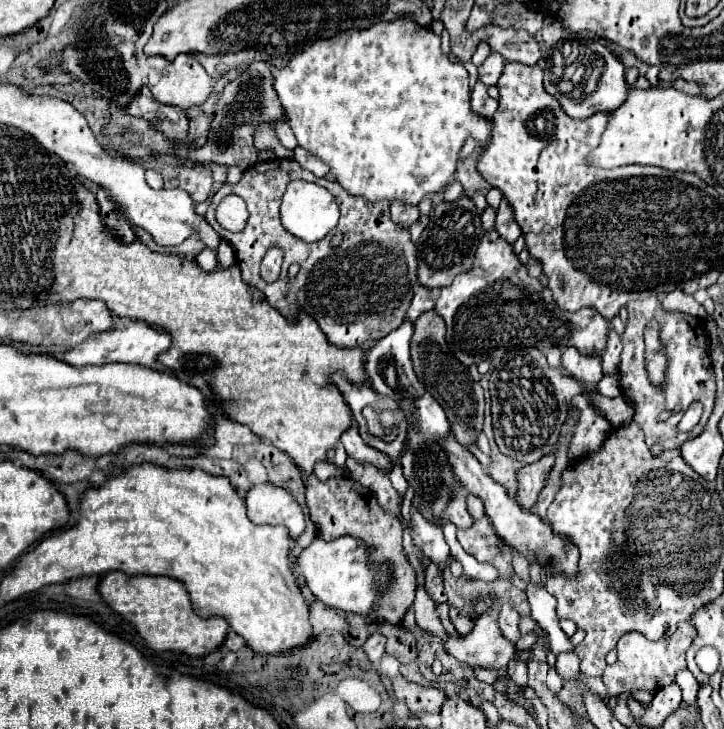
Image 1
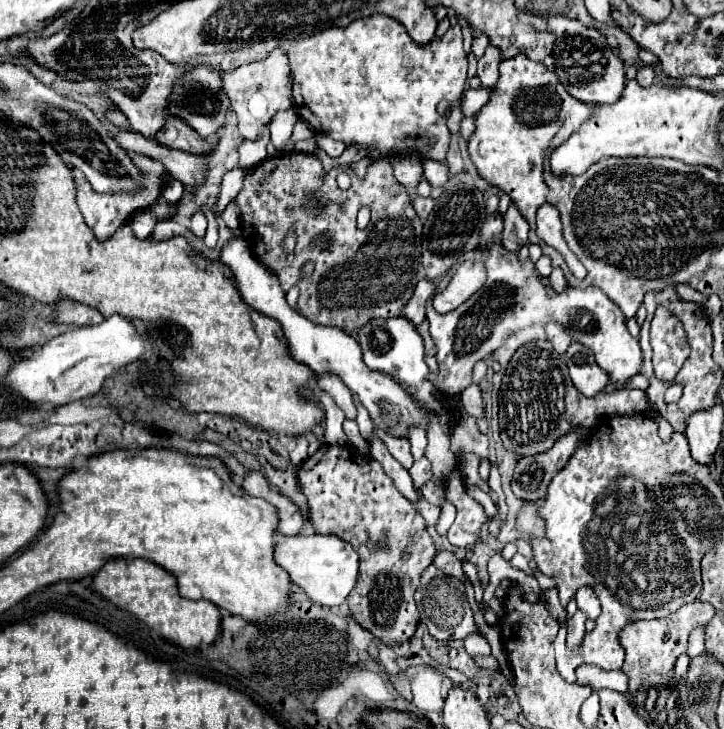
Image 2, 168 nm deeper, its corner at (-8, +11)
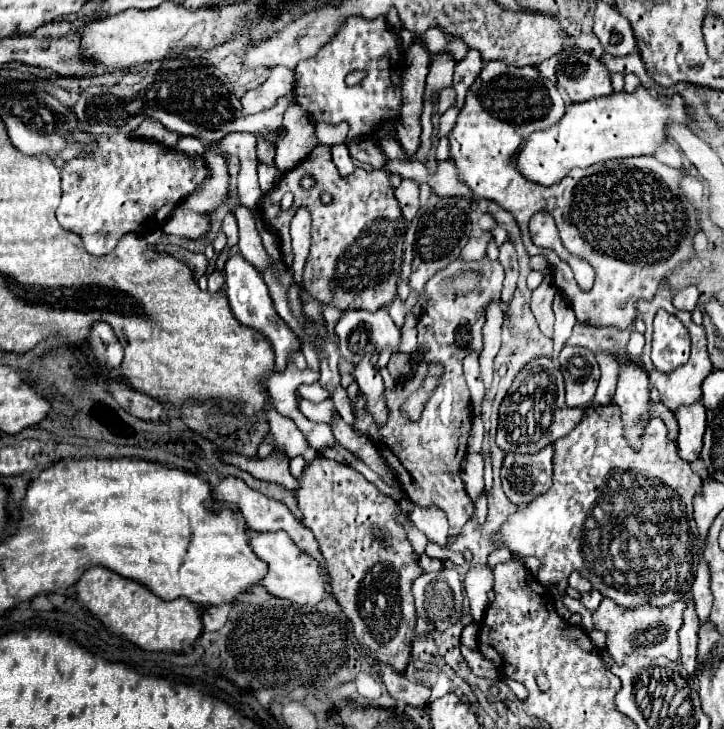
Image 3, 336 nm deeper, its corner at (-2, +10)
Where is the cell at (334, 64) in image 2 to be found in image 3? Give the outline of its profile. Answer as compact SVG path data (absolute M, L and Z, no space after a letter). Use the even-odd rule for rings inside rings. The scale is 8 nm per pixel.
M377 16L373 20L365 18L349 18L337 36L327 42L313 58L299 62L295 98L297 104L307 110L317 122L349 124L350 140L370 134L374 128L379 128L385 122L393 122L399 118L401 108L401 48L399 40L389 30L387 20ZM349 72L365 72L365 78L357 86L347 86L345 78ZM395 72L395 84L391 80Z

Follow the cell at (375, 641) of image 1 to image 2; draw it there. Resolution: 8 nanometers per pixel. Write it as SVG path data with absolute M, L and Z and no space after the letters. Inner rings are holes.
M379 645L379 663L385 667L385 671L387 673L391 673L391 675L395 675L395 673L399 673L401 669L399 669L399 663L397 663L397 655L391 651L391 647L387 647L387 645Z

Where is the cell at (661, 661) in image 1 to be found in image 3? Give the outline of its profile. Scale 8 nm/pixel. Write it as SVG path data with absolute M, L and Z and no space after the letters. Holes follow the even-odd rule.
M603 600L601 606L593 612L593 624L597 630L607 634L607 652L613 656L615 662L621 662L625 654L639 654L639 656L667 656L669 660L679 660L679 638L677 632L683 624L683 610L685 602L673 602L665 608L657 608L651 604L643 604L637 608L623 608L617 606L613 600Z

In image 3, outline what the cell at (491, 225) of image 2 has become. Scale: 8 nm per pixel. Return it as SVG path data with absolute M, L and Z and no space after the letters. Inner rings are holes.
M481 232L479 236L471 236L467 246L461 250L461 260L465 262L473 262L473 260L479 260L485 256L485 248L487 248L487 242L491 240L491 232Z

